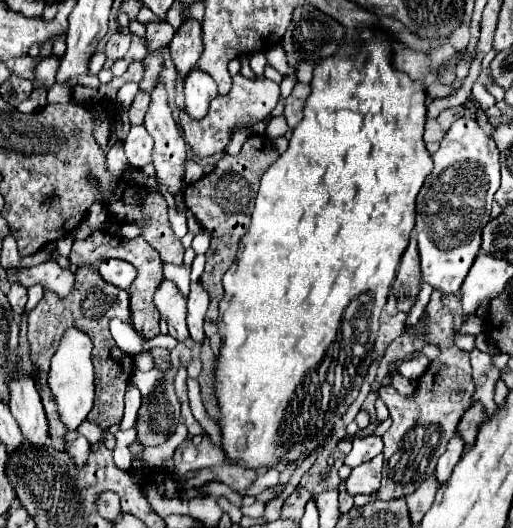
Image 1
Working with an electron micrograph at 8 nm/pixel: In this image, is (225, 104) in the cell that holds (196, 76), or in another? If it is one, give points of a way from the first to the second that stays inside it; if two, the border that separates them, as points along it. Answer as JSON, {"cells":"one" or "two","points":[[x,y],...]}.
{"cells":"two","points":[[185,109],[186,114],[189,114],[190,118],[196,120],[204,119],[212,100],[217,98],[218,94]]}

